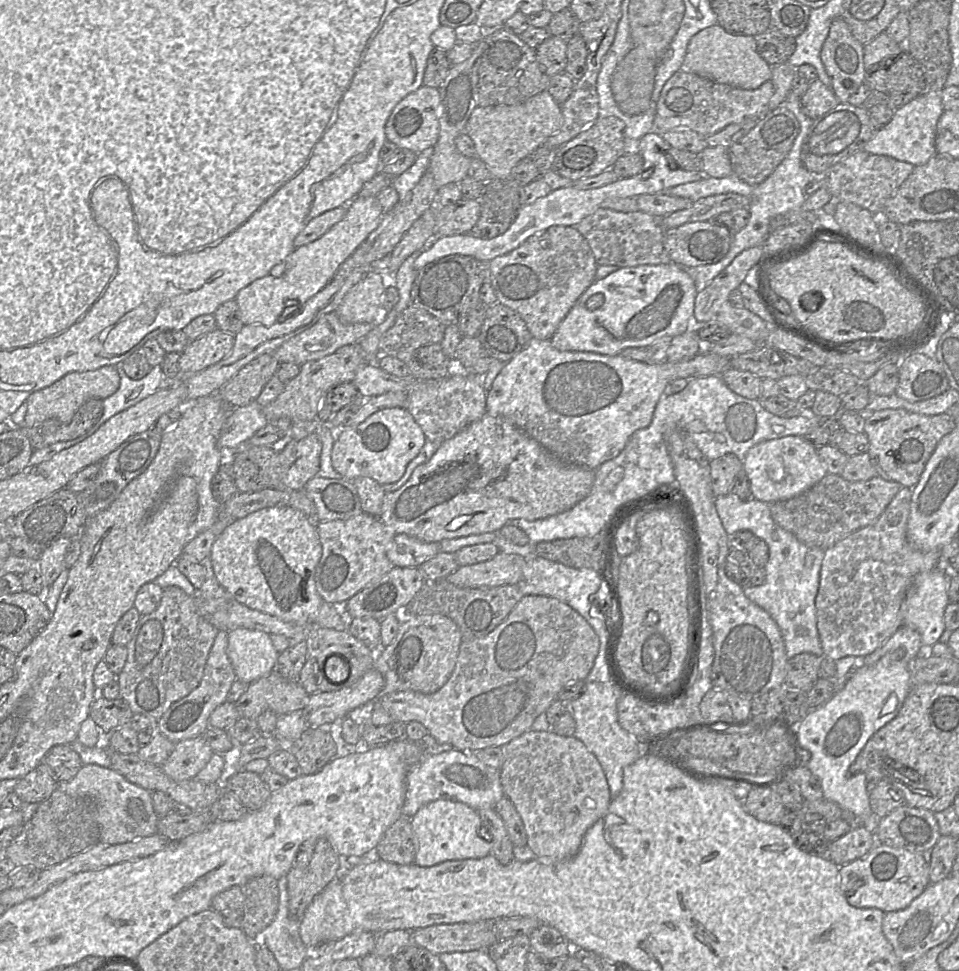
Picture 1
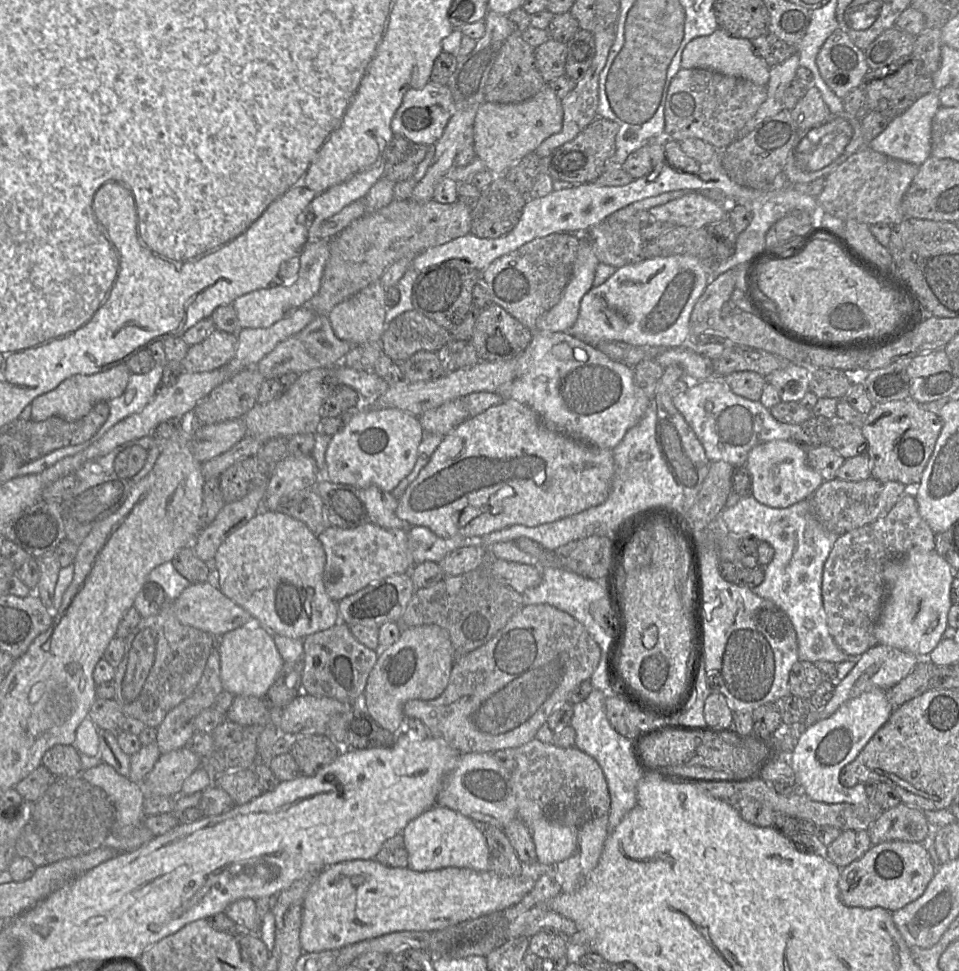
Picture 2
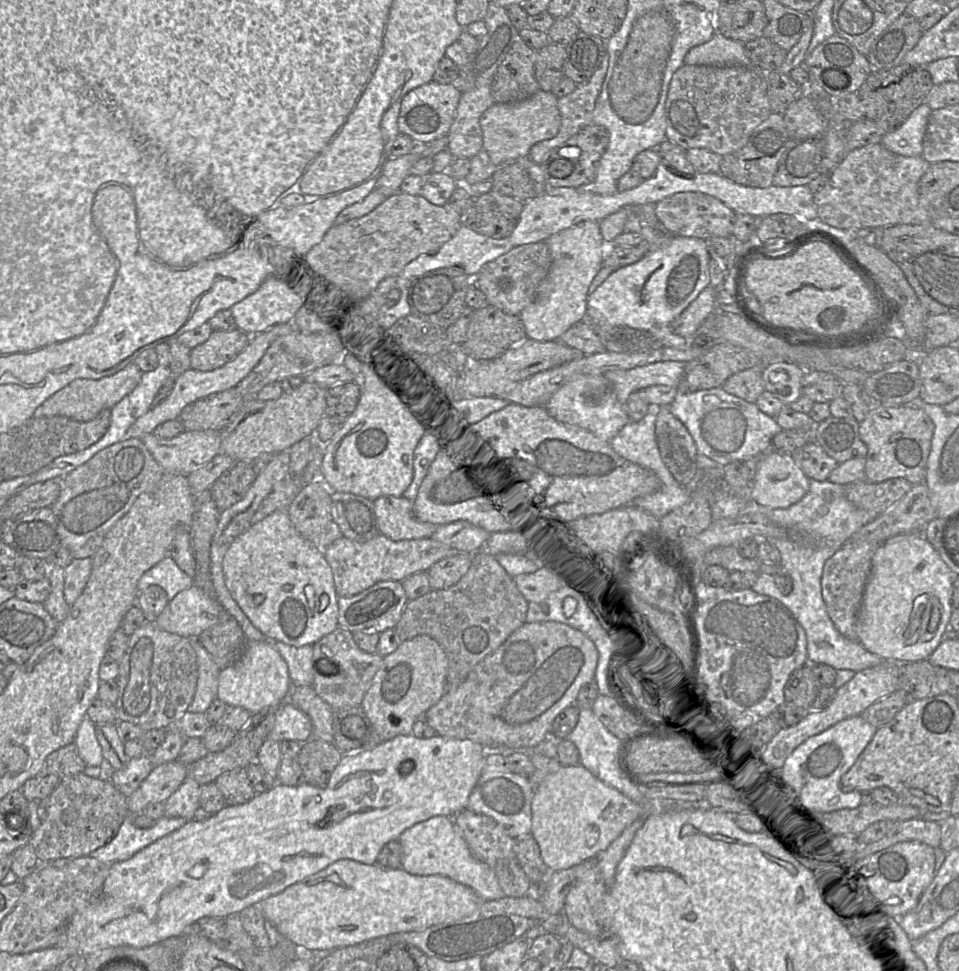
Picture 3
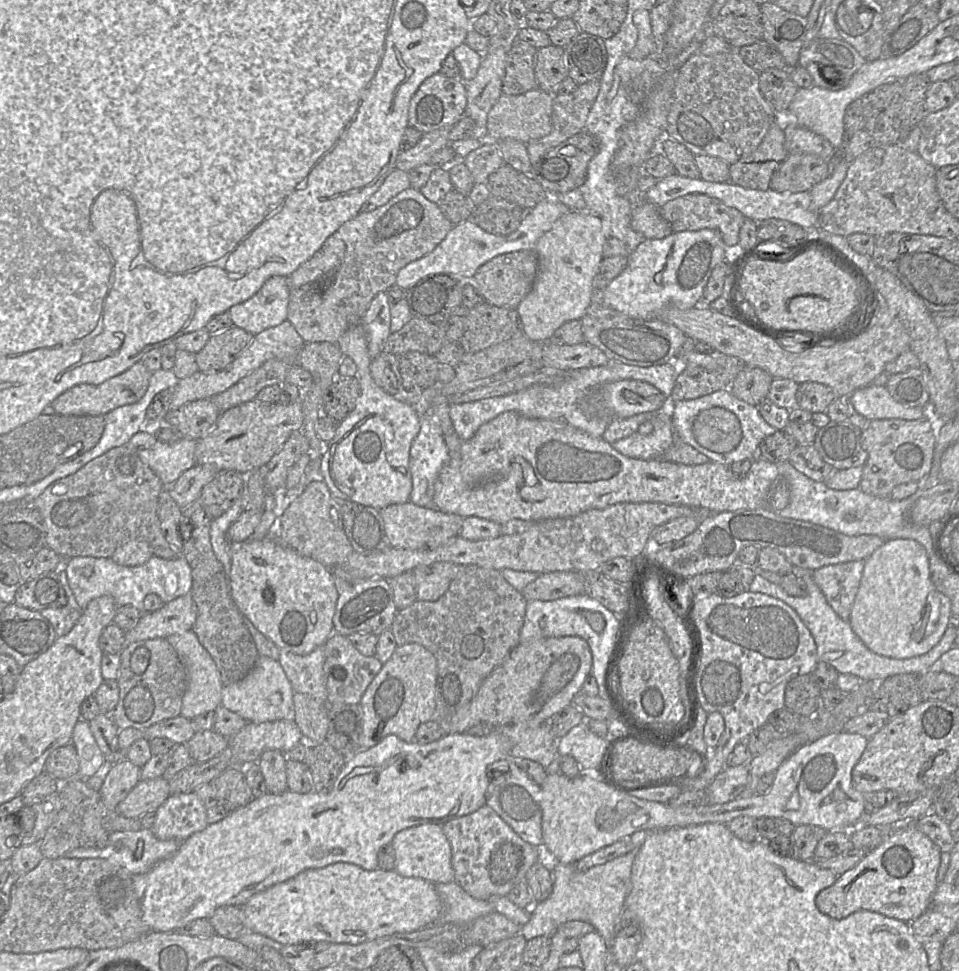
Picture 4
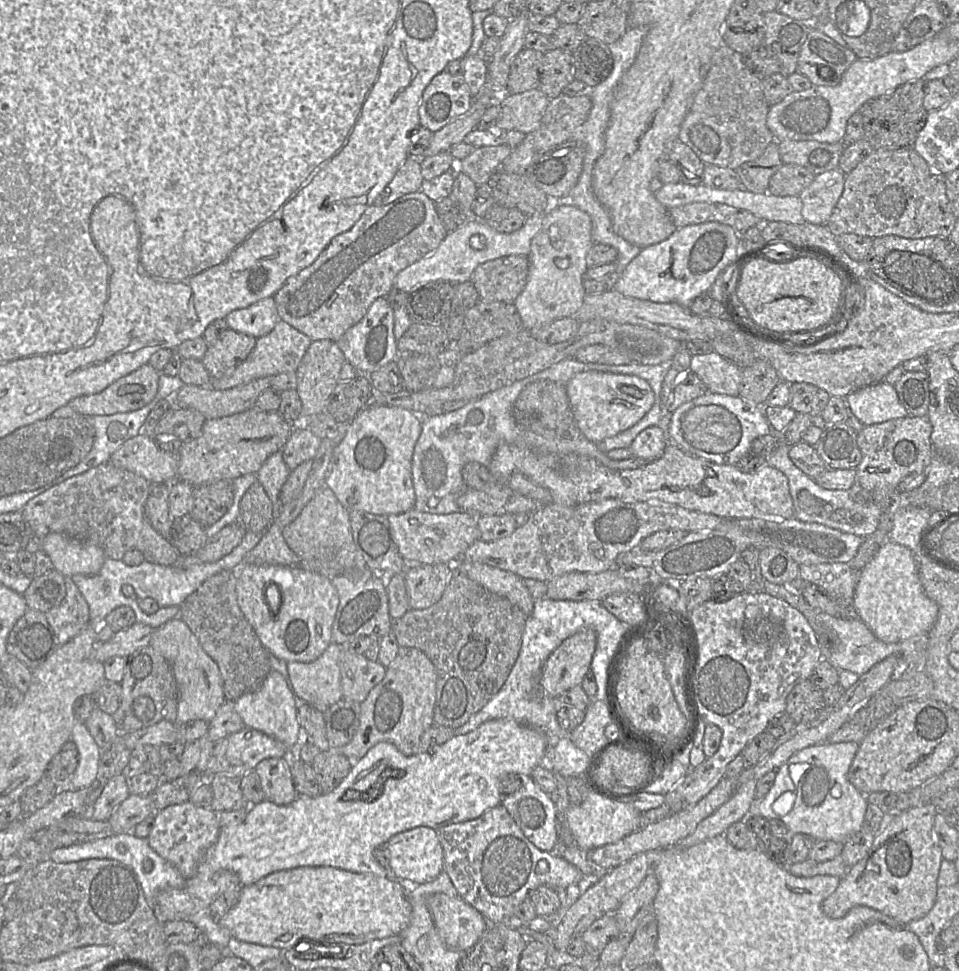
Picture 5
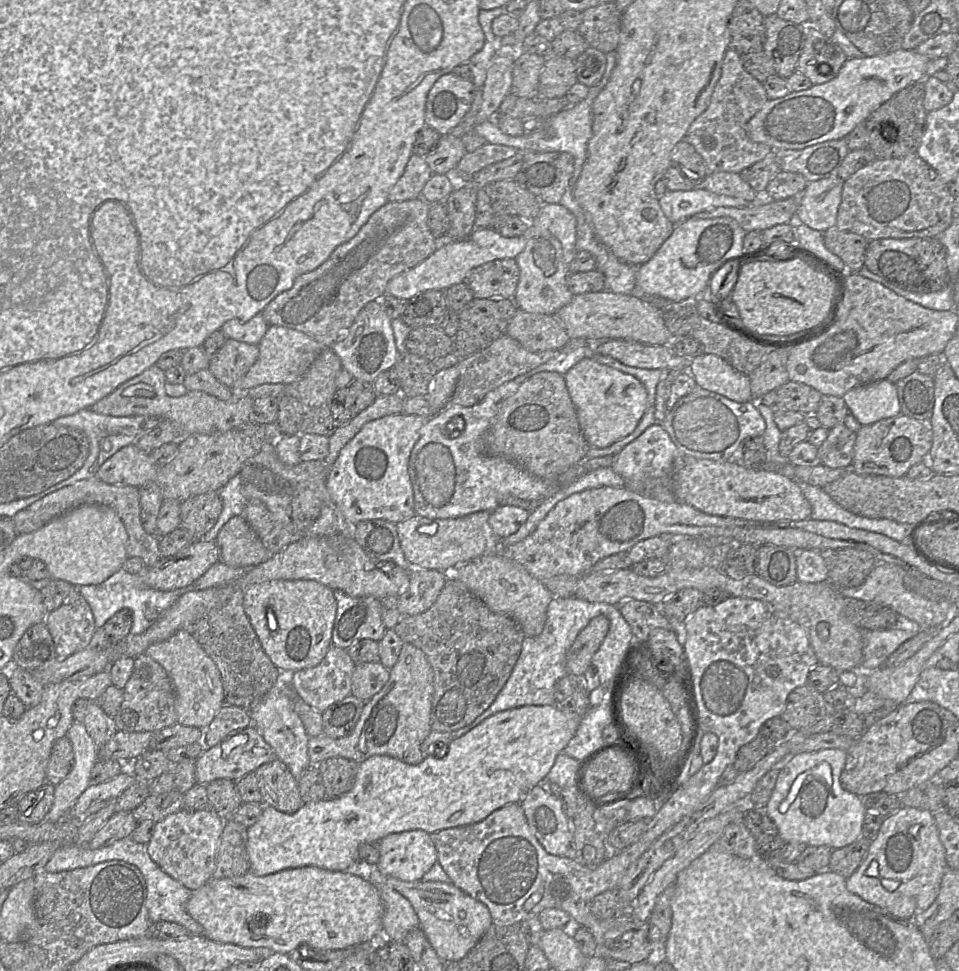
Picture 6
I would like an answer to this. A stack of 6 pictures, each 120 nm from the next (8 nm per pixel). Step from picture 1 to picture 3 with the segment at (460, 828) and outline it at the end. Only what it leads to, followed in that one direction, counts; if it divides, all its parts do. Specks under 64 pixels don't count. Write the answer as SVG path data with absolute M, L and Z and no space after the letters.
M434 816L406 829L398 841L402 846L402 869L412 875L442 875L471 888L483 901L505 897L494 868L473 857L457 831L453 817Z

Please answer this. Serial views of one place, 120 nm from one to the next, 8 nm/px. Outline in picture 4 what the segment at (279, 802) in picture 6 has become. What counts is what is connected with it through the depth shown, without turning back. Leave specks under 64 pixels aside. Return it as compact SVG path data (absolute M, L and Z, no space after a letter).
M267 750L257 761L264 776L268 792L281 794L288 790L286 762L288 757L280 750Z

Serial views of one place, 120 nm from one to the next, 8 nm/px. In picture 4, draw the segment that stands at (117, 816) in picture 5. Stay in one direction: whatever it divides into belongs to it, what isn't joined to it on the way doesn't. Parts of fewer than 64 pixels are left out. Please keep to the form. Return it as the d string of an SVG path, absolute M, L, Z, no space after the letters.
M164 776L140 780L115 812L125 818L139 819L149 811L156 811L170 795L169 780Z

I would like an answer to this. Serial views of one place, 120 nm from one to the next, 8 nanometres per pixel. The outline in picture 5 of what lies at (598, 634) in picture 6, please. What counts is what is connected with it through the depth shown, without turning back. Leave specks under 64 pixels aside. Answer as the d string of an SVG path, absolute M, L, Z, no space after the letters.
M583 628L566 638L549 655L540 678L540 684L549 696L558 698L582 683L590 670L596 639L592 628Z

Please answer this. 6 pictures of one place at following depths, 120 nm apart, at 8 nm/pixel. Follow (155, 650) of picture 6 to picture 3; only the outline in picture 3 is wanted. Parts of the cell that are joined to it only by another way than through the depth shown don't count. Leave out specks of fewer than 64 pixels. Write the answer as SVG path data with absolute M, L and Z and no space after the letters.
M197 638L193 639L193 648L197 656L198 681L193 701L187 711L205 713L211 703L217 698L219 672L221 669L212 660Z

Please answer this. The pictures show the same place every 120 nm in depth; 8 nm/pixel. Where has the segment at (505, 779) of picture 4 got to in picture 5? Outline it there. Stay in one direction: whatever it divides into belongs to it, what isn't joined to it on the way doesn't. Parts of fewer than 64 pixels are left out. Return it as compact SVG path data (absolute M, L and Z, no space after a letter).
M518 774L521 787L509 795L503 795L501 805L507 810L525 837L539 850L555 852L558 843L556 807L546 792L528 775Z

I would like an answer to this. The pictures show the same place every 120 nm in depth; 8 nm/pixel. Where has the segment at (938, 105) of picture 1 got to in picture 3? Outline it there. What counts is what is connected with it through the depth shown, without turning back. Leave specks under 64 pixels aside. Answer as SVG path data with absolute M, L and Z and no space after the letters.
M923 103L896 130L884 134L880 143L889 151L902 156L922 156L924 136L931 112L931 108Z

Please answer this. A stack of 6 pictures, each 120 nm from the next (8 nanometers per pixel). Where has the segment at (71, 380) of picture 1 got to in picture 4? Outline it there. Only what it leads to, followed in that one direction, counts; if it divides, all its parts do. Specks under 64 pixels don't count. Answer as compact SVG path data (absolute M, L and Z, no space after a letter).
M142 362L135 363L125 372L101 384L79 384L60 394L42 410L42 415L106 415L124 405L138 402L146 393L152 372Z

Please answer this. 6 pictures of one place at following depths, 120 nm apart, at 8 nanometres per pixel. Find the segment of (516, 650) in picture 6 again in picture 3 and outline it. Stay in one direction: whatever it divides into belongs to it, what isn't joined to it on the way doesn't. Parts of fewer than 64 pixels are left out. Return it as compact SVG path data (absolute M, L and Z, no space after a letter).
M485 551L472 555L467 573L447 589L430 590L428 593L408 600L402 615L394 627L401 642L425 634L434 638L444 649L448 659L446 691L456 689L473 667L495 651L526 619L528 602L518 590L513 578L498 563L496 556Z

